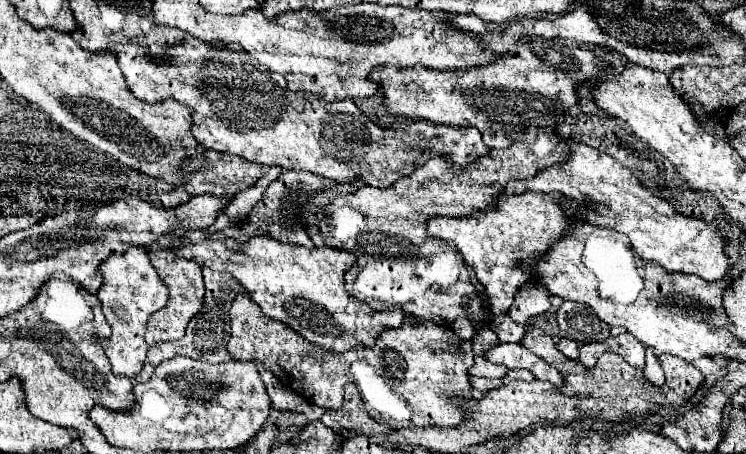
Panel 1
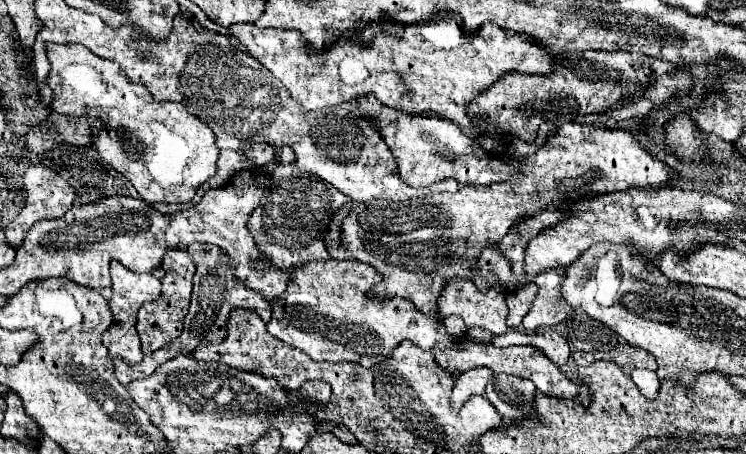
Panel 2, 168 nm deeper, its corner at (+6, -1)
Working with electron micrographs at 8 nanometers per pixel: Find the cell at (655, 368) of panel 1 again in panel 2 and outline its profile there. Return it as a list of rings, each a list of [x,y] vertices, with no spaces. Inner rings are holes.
[[[633,371],[631,379],[637,383],[639,391],[647,397],[647,399],[655,399],[659,393],[659,377],[655,375],[655,371]]]

